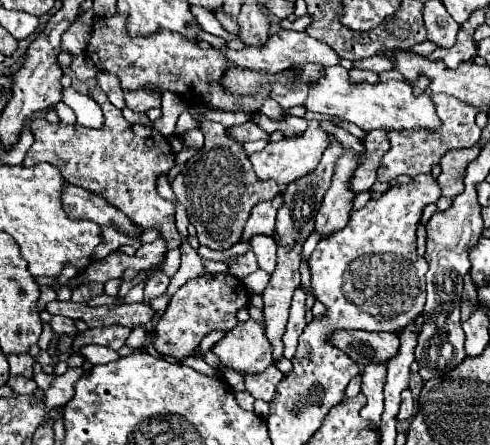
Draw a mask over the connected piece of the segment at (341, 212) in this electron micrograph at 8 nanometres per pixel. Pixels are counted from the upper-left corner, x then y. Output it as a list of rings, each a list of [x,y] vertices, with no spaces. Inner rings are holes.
[[[321,122],[321,126],[323,126],[333,138],[337,136],[337,140],[343,142],[343,148],[345,148],[345,154],[337,160],[335,174],[333,174],[333,178],[331,178],[331,186],[329,186],[329,190],[327,190],[327,194],[325,194],[325,198],[323,198],[323,204],[321,204],[321,208],[319,208],[317,216],[315,216],[315,232],[319,232],[323,238],[327,238],[327,236],[335,234],[337,230],[341,230],[341,228],[349,222],[349,214],[351,214],[351,210],[353,210],[353,198],[355,198],[355,194],[351,192],[349,182],[351,182],[351,178],[353,178],[353,170],[357,170],[357,166],[359,166],[361,156],[365,154],[365,144],[363,144],[361,140],[357,140],[355,136],[351,136],[347,130],[339,128],[339,126],[331,124],[331,122]]]

